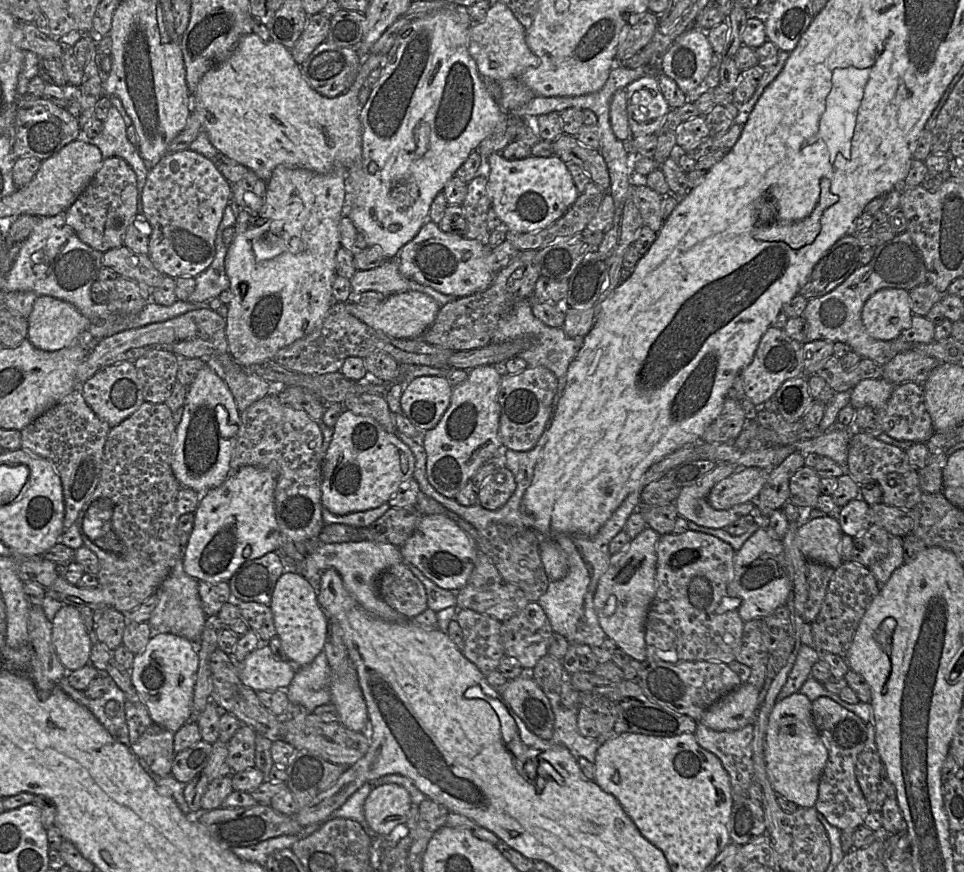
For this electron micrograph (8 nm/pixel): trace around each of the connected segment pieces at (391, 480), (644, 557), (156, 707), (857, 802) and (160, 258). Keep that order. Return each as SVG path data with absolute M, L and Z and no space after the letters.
M344 410L333 427L332 440L324 456L321 481L322 506L336 515L365 511L388 503L400 485L413 478L415 456L395 434L389 433L374 418Z
M647 526L624 550L611 555L593 599L600 626L607 638L640 663L647 658L645 629L648 612L655 598L656 545L659 538L660 535Z
M157 634L150 639L142 653L135 655L130 670L133 686L152 720L173 733L190 721L199 669L200 645L175 634Z
M823 696L812 701L812 715L828 749L828 760L820 778L814 808L839 830L856 829L864 824L870 812L855 774L857 757L867 738L866 723L853 712Z
M190 149L167 153L148 170L142 191L143 214L152 227L149 237L149 257L163 275L172 278L196 277L207 269L215 257L215 240L224 210L232 200L232 185L215 164Z

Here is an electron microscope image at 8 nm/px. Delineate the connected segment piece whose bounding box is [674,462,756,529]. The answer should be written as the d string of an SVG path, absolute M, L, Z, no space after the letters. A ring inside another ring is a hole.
M730 462L716 463L711 471L693 484L681 488L674 502L678 515L700 526L725 529L742 516L756 513L755 502L735 505L726 510L716 510L708 503L707 498L713 486L738 471L738 467Z

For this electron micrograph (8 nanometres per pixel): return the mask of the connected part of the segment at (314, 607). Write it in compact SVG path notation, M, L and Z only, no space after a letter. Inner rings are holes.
M283 573L274 588L270 608L277 637L290 663L295 663L299 667L312 663L324 650L327 635L327 616L317 601L317 593L312 585L298 573Z

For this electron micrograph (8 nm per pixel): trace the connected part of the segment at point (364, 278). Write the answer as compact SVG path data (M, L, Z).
M397 258L390 259L383 265L370 270L356 270L350 279L350 284L352 292L349 301L354 302L358 302L360 294L365 291L377 291L385 297L407 291L418 291L431 296L440 306L457 299L402 276Z

